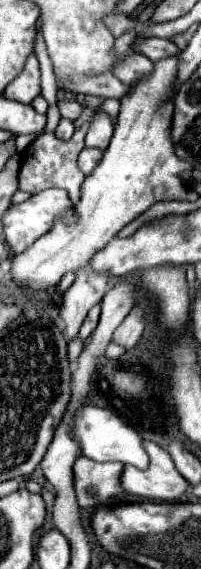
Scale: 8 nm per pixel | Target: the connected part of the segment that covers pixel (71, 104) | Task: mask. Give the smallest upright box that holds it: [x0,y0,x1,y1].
[58,100,82,122]

